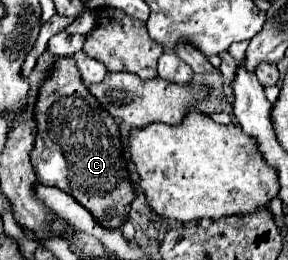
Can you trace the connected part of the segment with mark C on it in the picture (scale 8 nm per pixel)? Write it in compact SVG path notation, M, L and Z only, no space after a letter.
M56 58L56 70L40 84L34 122L36 142L30 158L38 182L74 196L102 226L120 228L126 220L126 206L134 198L122 158L120 132L108 112L102 116L102 106L82 84L74 58Z

